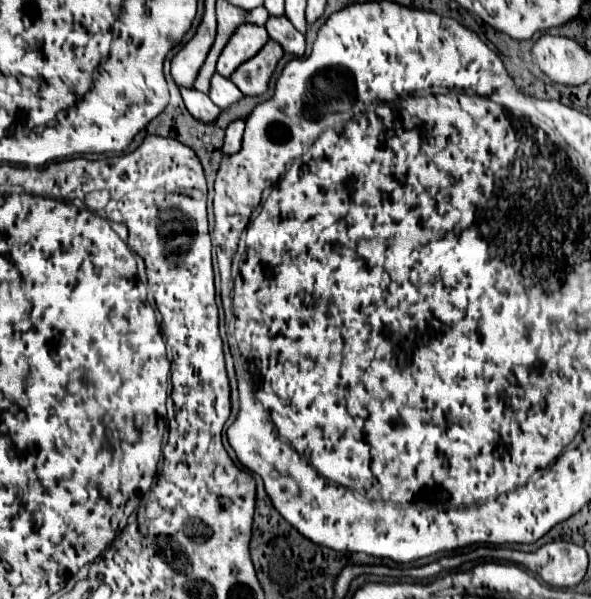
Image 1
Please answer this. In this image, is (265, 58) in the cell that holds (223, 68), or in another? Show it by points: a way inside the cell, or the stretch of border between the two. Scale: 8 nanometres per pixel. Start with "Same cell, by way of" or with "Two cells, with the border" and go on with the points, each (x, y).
Two cells, with the border (230, 78), (231, 74), (243, 62), (253, 58), (261, 48), (267, 45), (270, 39)

